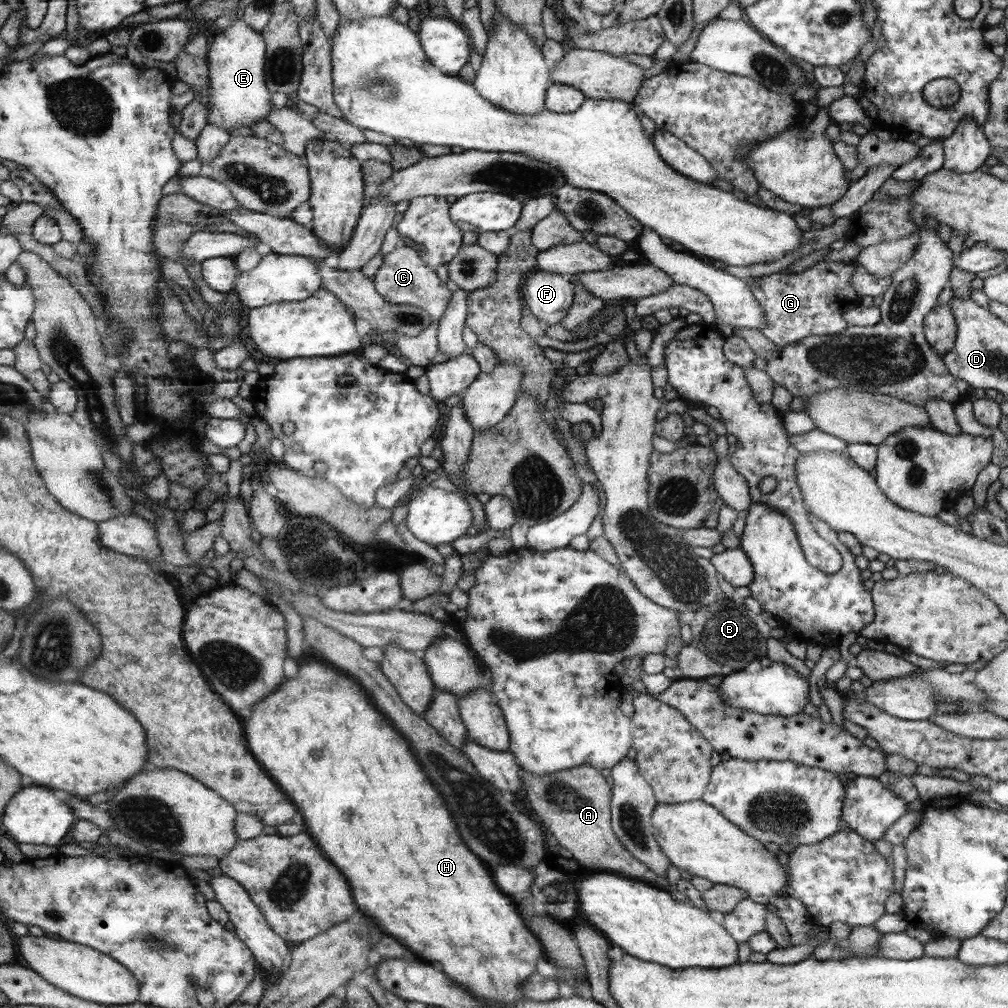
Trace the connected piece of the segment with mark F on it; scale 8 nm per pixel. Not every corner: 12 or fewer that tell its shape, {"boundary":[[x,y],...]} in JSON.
{"boundary":[[535,270],[522,296],[544,329],[574,301],[570,276]]}

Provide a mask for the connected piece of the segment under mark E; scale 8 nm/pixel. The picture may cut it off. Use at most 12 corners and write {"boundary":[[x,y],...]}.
{"boundary":[[241,14],[206,56],[207,123],[270,114],[267,42]]}

